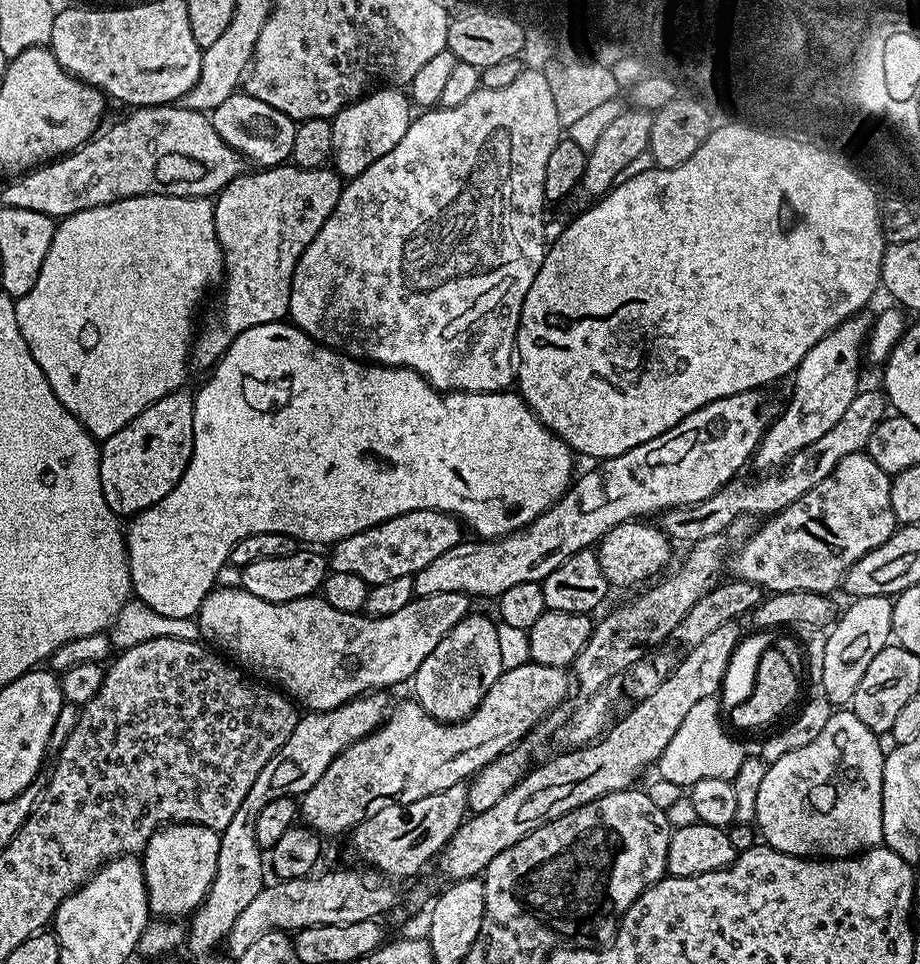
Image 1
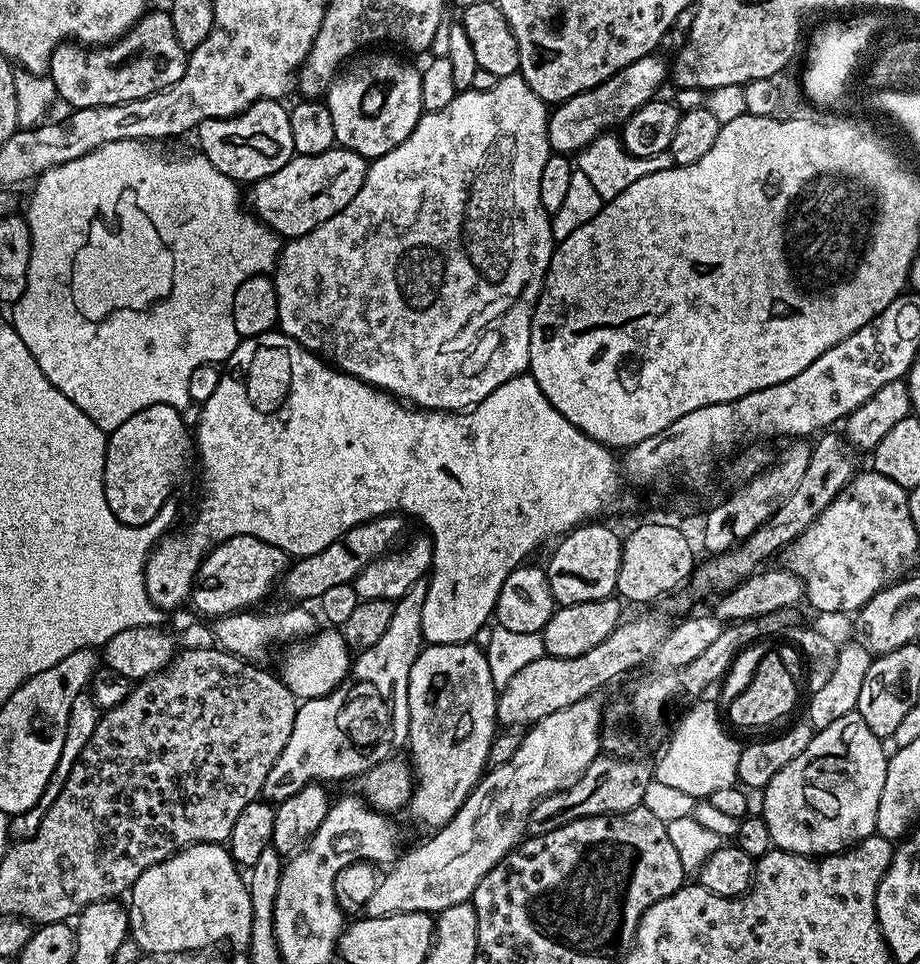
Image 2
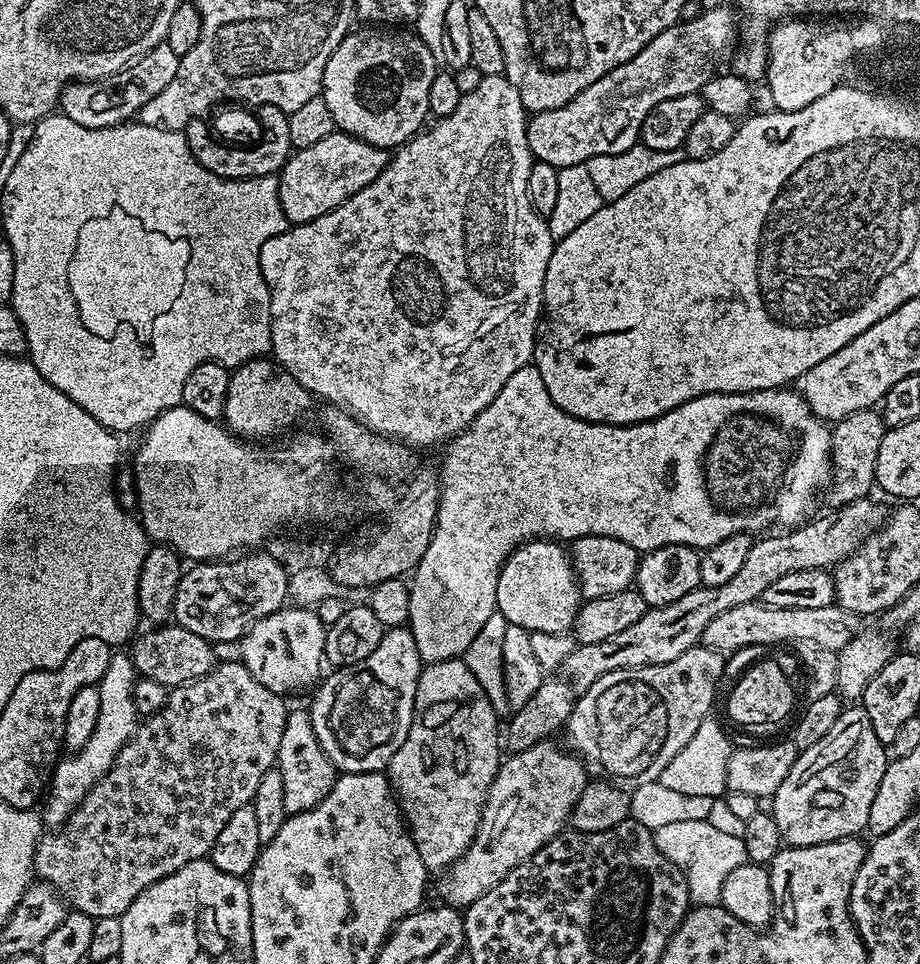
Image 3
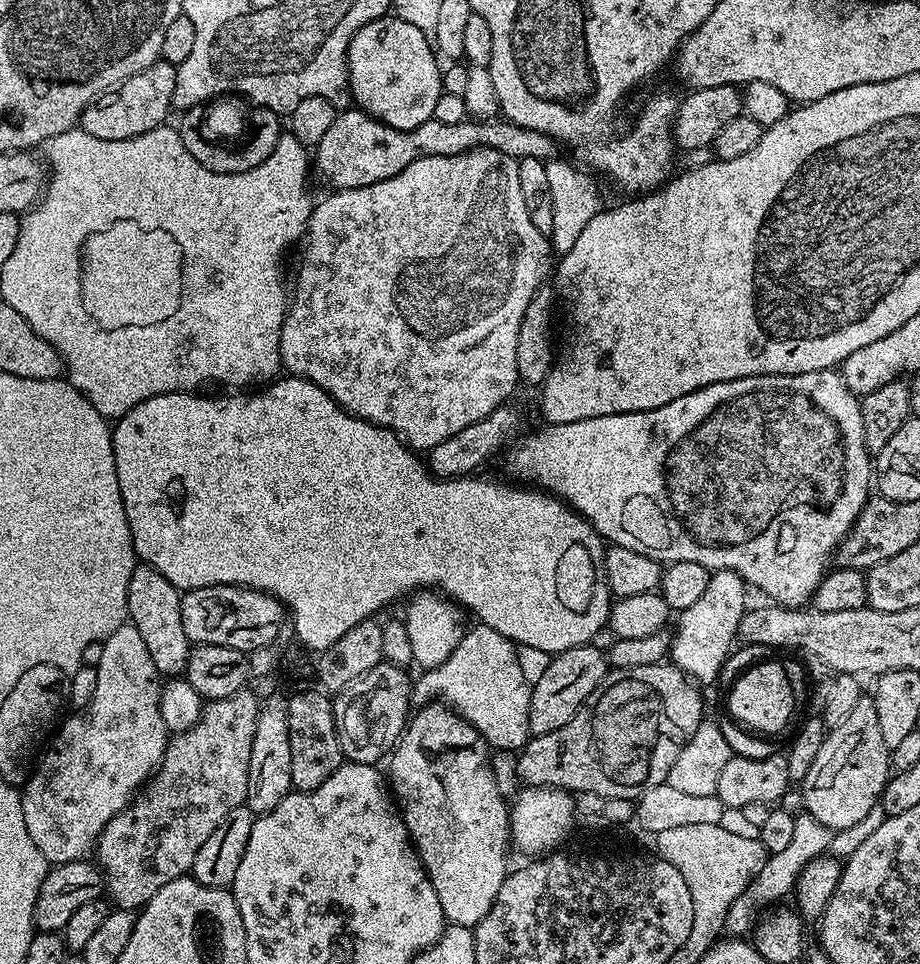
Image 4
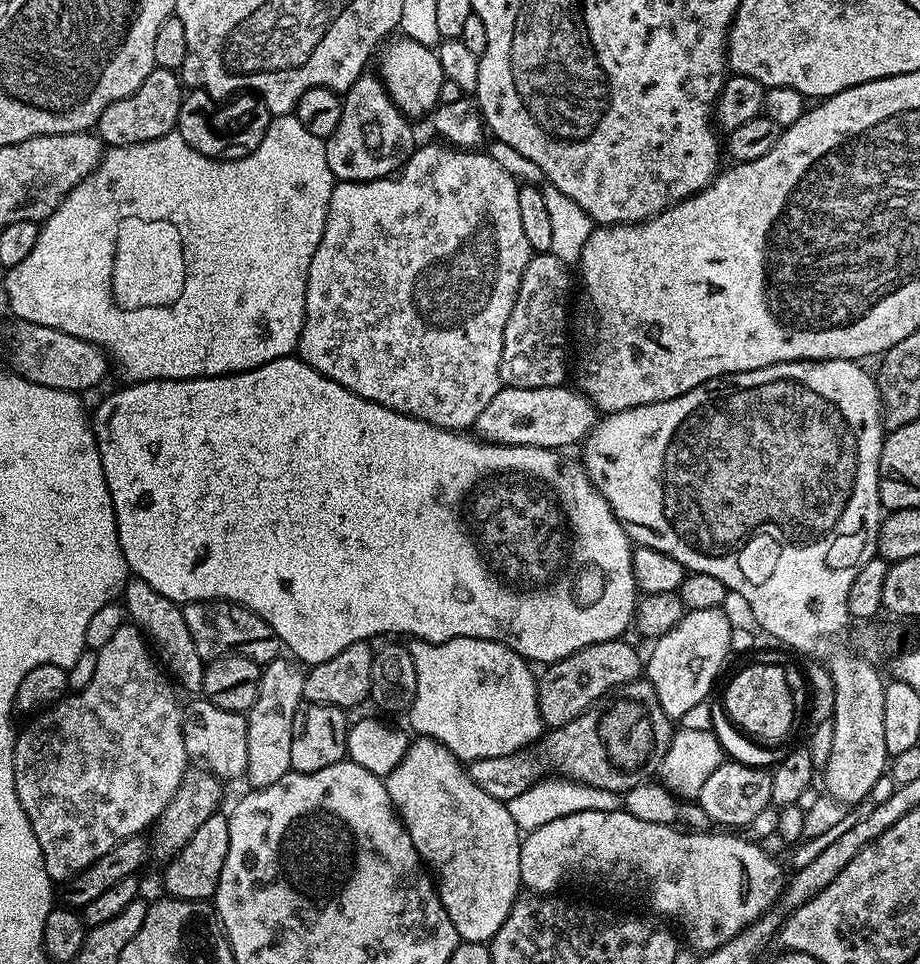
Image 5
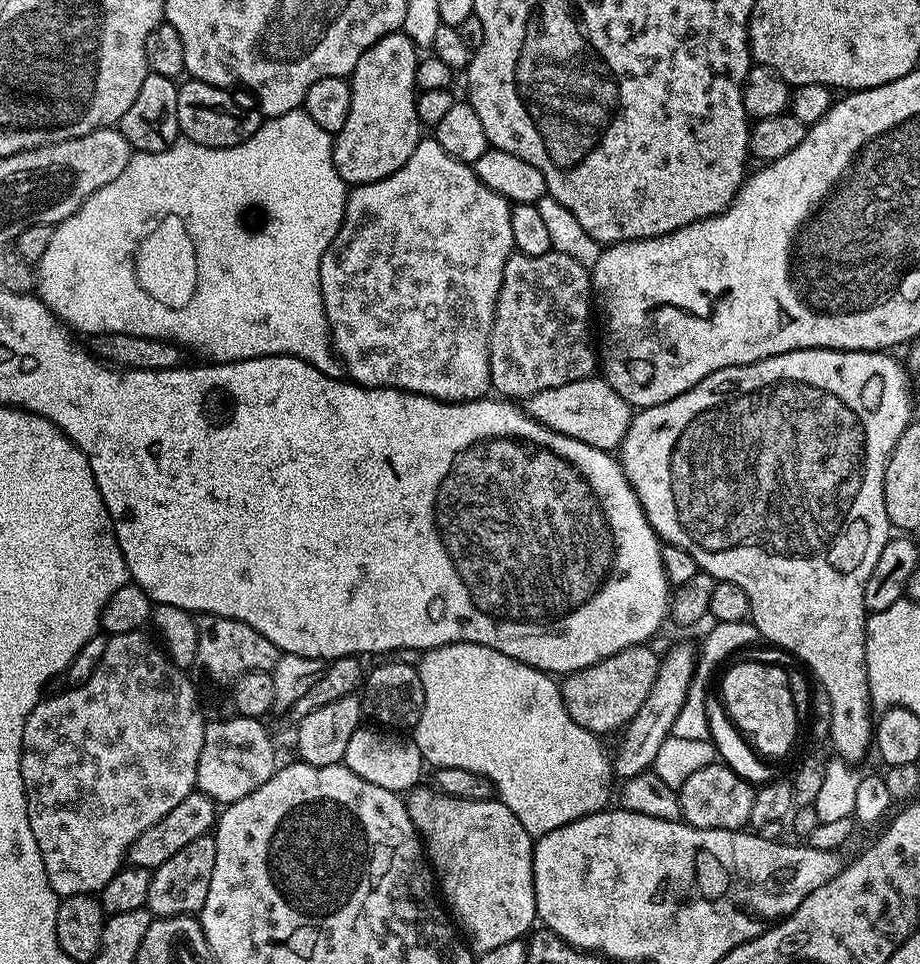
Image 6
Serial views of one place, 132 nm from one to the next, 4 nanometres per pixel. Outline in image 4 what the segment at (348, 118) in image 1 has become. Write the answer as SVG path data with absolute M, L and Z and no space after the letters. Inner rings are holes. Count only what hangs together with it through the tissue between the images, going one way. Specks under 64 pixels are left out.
M385 14L371 20L359 28L348 47L348 87L355 107L370 114L375 120L381 120L386 126L403 132L414 130L427 120L432 119L434 105L441 94L441 65L436 65L437 53L431 39L418 26L410 26L401 16Z

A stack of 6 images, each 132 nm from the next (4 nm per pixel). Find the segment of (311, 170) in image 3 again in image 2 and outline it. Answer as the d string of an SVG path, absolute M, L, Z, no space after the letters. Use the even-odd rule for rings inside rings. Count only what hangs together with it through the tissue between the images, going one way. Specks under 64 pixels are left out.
M339 146L313 156L295 155L290 162L286 162L286 166L282 166L282 170L251 185L251 211L269 228L275 230L281 238L301 236L322 226L322 222L326 222L326 218L334 218L334 214L338 214L338 210L342 210L342 206L346 206L346 202L350 202L350 198L354 198L354 194L358 194L358 190L362 190L362 182L366 182L368 165L369 161L362 154Z

